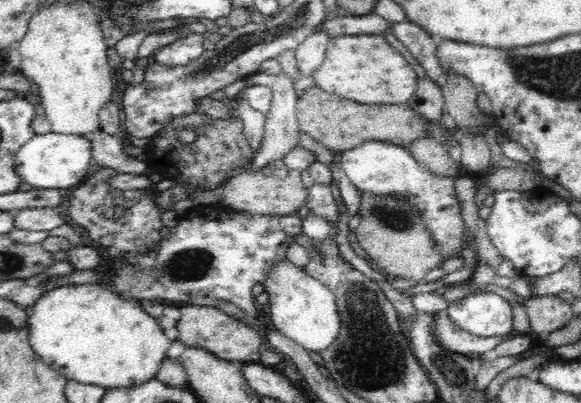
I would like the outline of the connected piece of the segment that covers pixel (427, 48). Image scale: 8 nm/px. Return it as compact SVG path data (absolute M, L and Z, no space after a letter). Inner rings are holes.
M389 22L388 31L392 31L395 37L409 49L411 55L417 59L421 67L424 67L425 73L432 82L441 84L444 82L445 73L437 58L437 45L433 36L413 23Z

